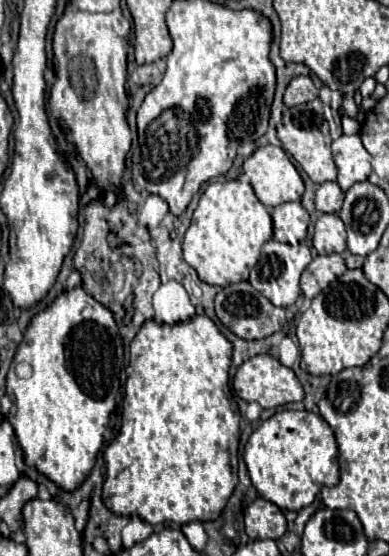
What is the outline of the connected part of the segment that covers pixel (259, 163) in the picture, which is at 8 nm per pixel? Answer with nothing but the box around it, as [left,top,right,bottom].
[243,145,305,207]

